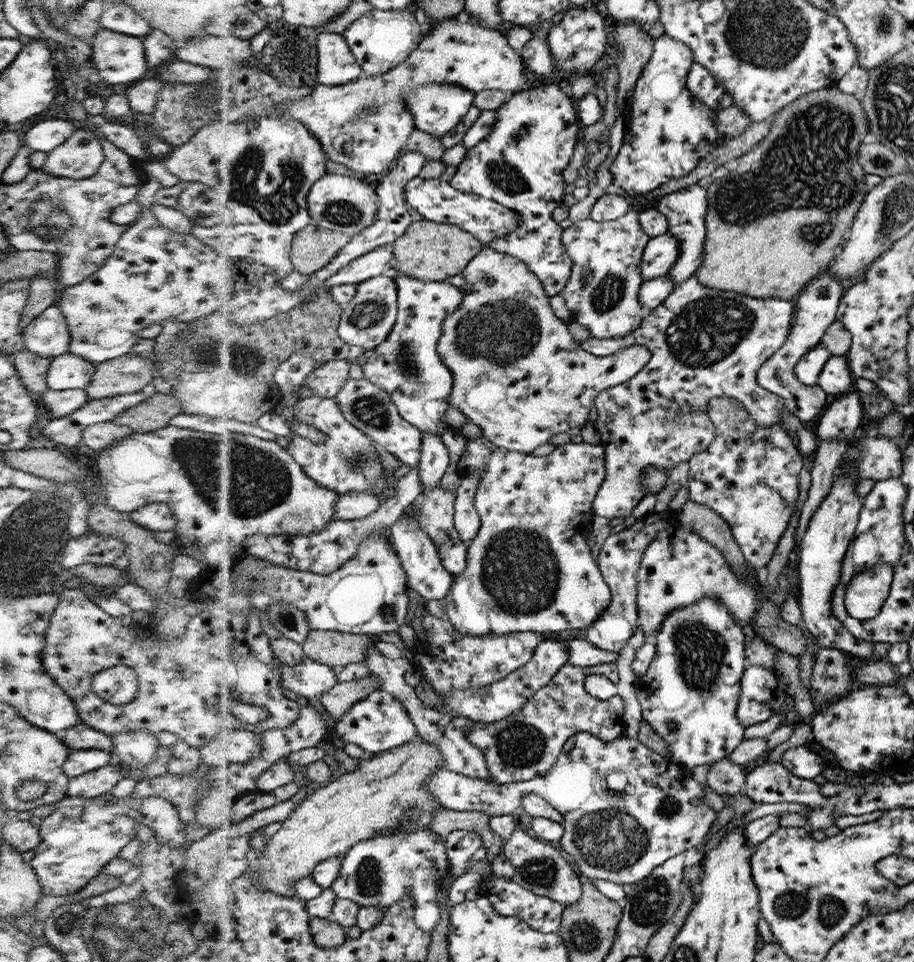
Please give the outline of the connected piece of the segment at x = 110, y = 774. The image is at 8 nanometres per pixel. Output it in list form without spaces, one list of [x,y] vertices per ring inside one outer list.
[[[114,761],[96,771],[69,778],[67,796],[84,798],[103,796],[106,792],[112,791],[123,776],[120,768],[121,765]]]

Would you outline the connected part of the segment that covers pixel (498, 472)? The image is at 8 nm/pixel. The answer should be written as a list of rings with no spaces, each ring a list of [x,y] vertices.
[[[486,437],[468,438],[468,446],[459,462],[458,473],[463,476],[468,473],[478,473],[480,475],[480,484],[475,495],[475,508],[480,516],[479,535],[470,541],[468,548],[468,567],[463,574],[456,576],[456,582],[445,598],[448,612],[447,618],[466,636],[500,636],[512,634],[514,632],[562,632],[565,630],[576,630],[588,628],[601,615],[606,608],[611,606],[611,589],[610,585],[603,579],[603,573],[596,568],[596,562],[592,558],[590,546],[587,544],[587,536],[592,532],[594,514],[594,501],[596,494],[602,487],[606,479],[606,449],[602,444],[589,444],[582,441],[581,443],[566,443],[563,446],[556,447],[552,453],[544,457],[536,457],[532,454],[521,453],[516,451],[506,451],[498,448],[493,442]]]

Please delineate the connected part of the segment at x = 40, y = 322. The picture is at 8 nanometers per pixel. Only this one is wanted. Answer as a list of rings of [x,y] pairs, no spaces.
[[[57,304],[44,309],[22,330],[25,348],[36,356],[53,358],[69,352],[70,333],[66,317]]]

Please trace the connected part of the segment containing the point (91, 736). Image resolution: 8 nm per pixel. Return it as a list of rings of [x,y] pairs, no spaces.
[[[82,722],[68,728],[68,730],[63,730],[59,736],[62,742],[67,744],[69,752],[90,748],[99,748],[100,750],[106,750],[106,752],[112,752],[114,748],[111,735],[104,734]]]

